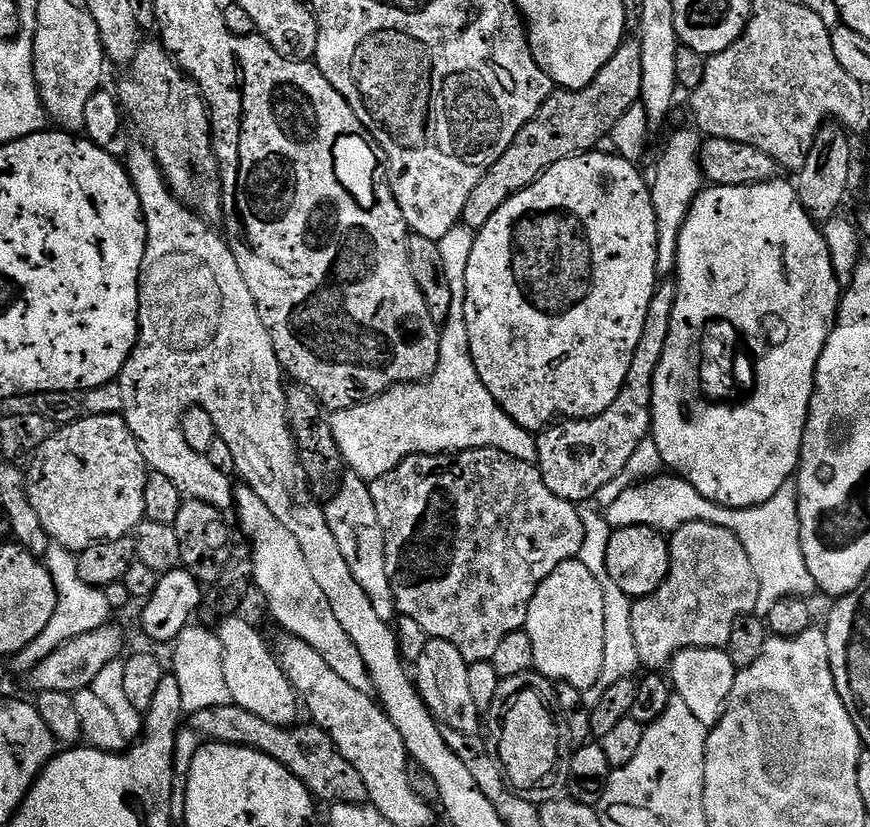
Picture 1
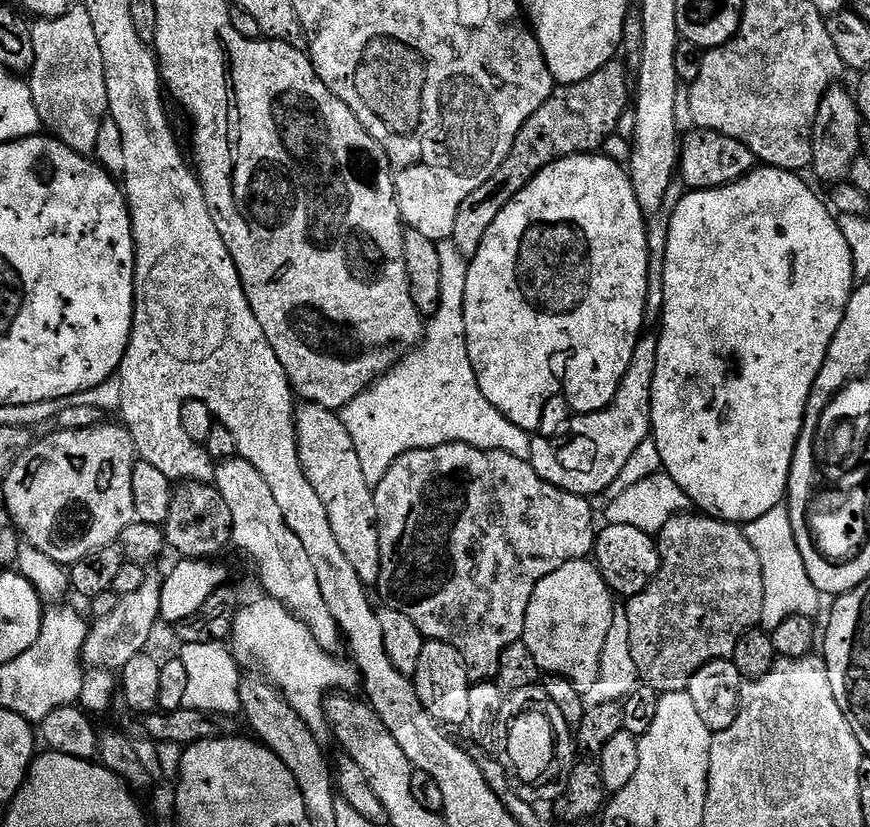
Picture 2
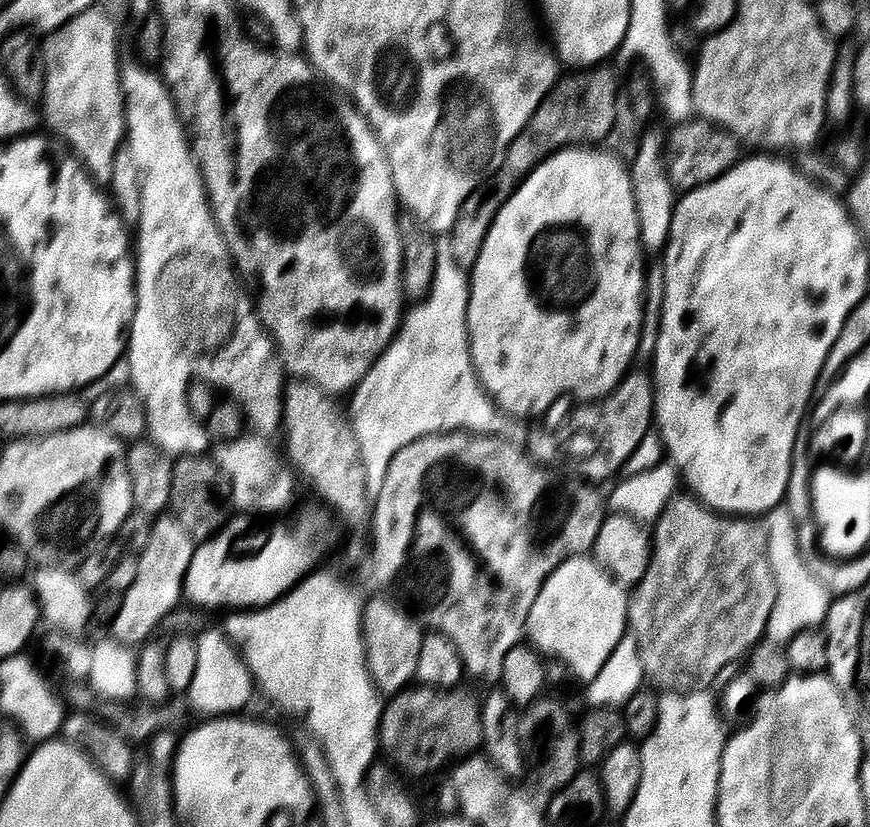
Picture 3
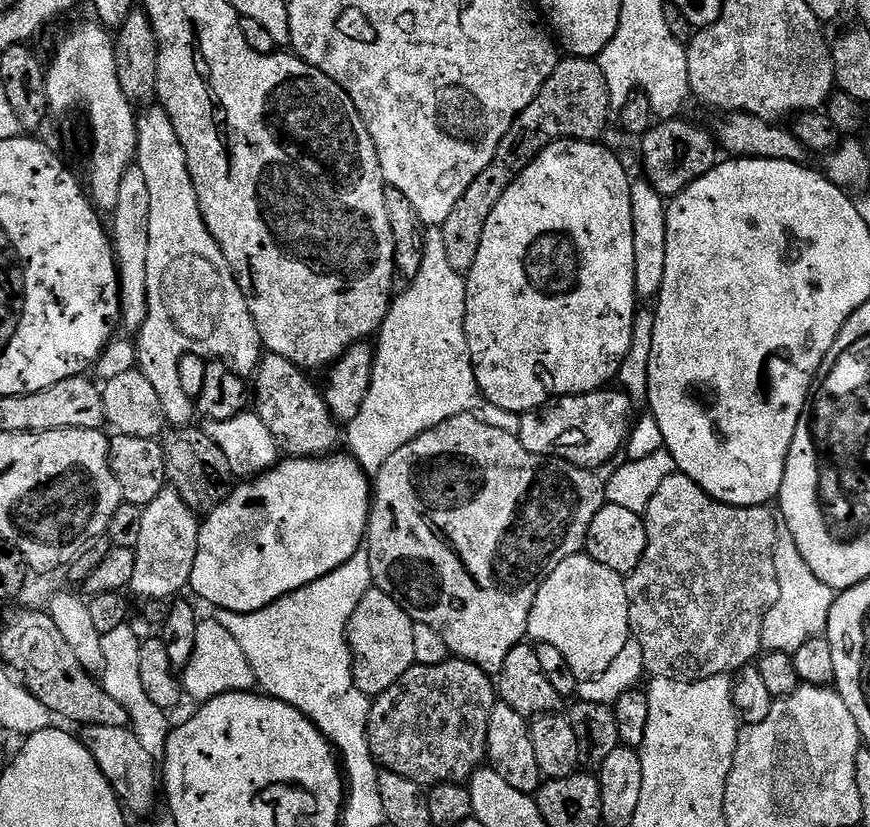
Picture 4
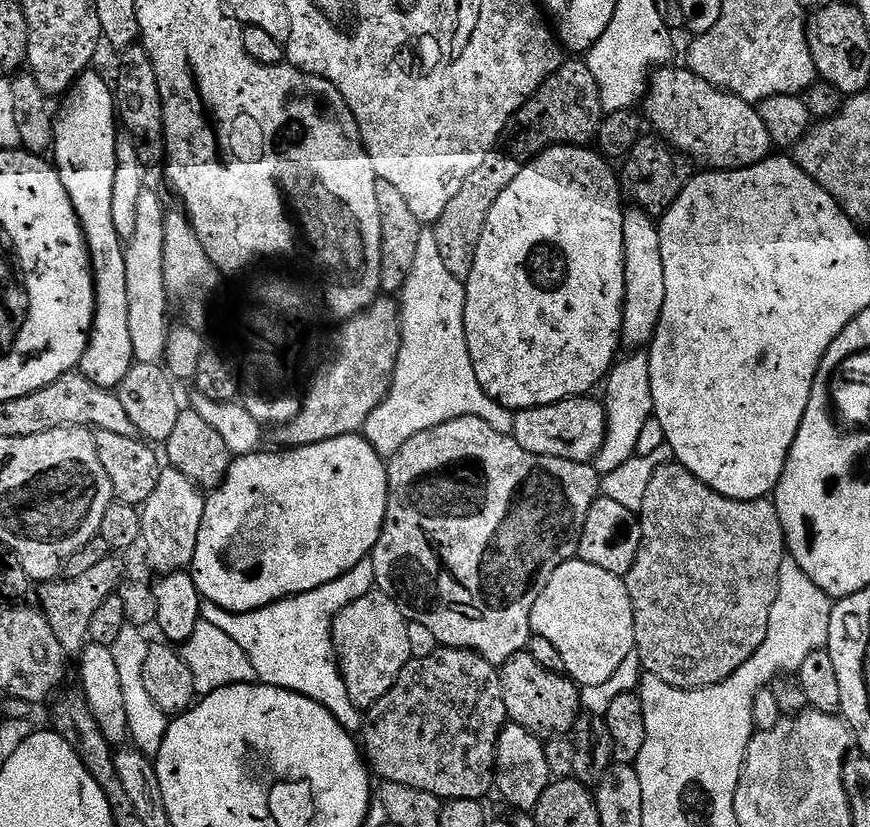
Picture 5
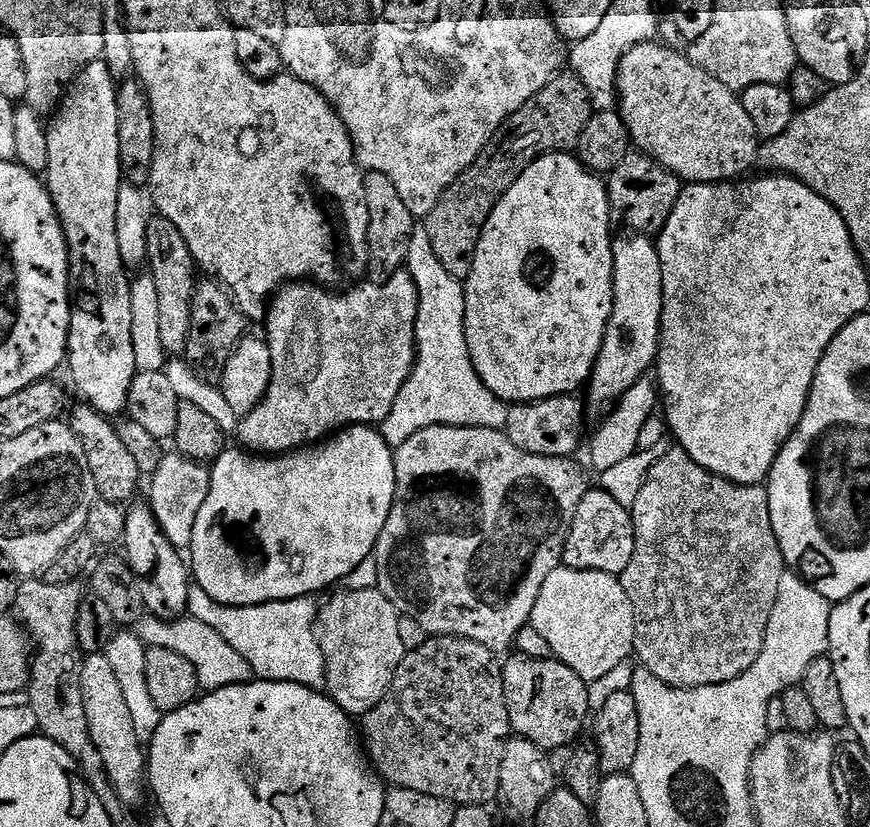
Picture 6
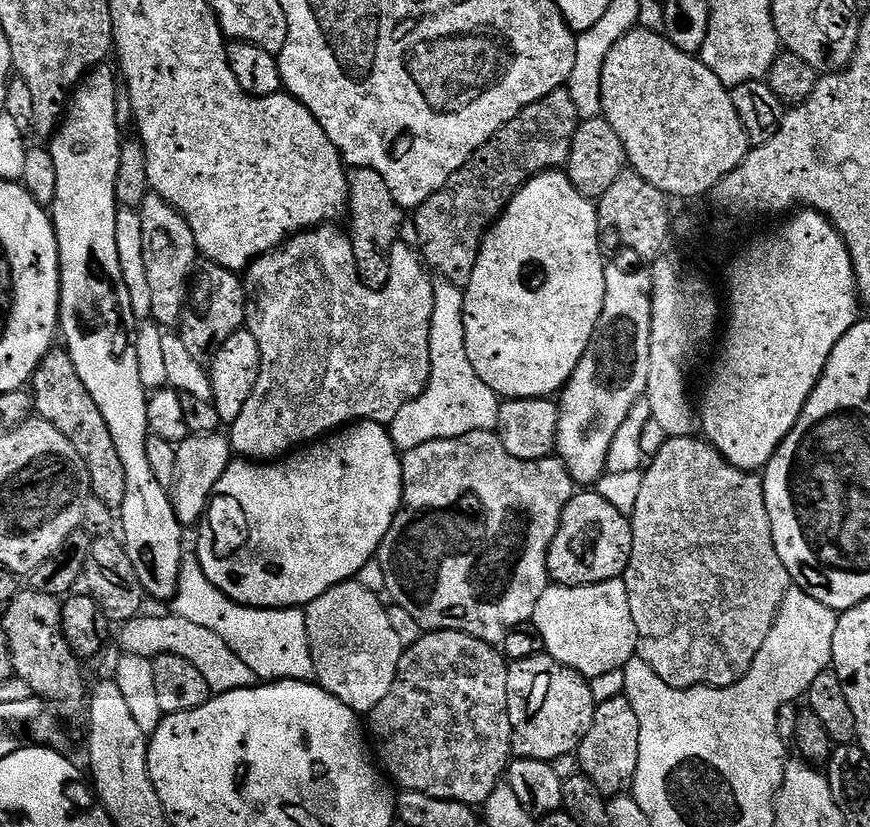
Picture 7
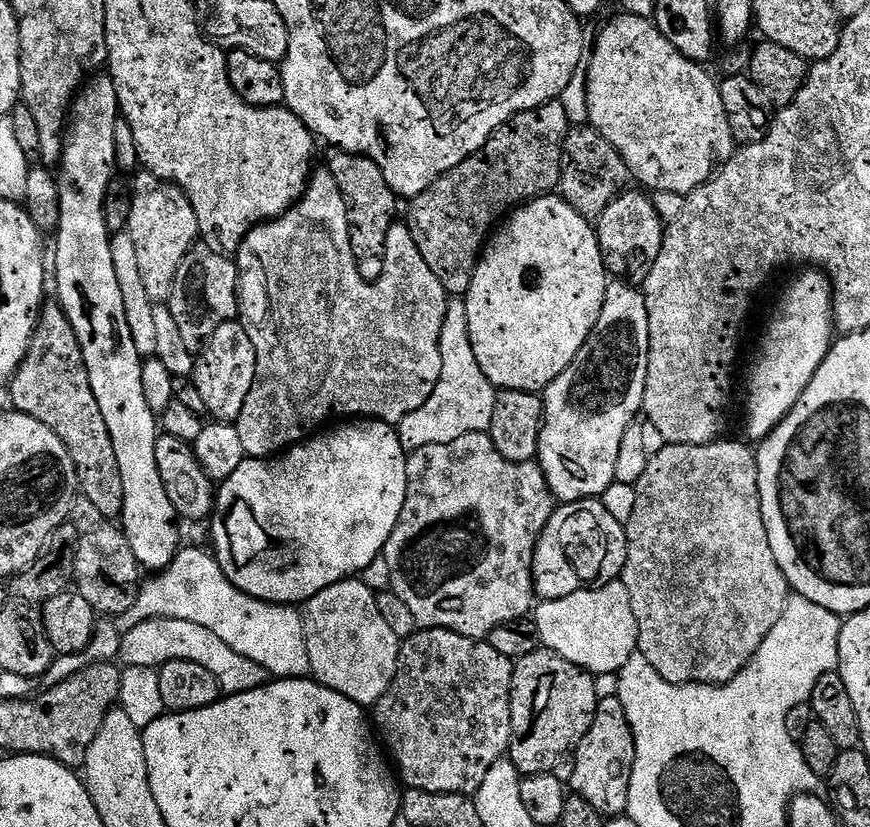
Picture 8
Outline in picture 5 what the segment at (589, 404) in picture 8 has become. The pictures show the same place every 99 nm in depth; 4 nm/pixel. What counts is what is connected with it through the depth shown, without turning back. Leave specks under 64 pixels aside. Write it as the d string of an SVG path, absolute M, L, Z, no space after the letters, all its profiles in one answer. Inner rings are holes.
M641 207L625 211L622 222L624 243L624 313L620 338L628 350L640 350L651 345L656 335L662 302L666 302L666 270L662 270L662 242L660 229L654 217Z

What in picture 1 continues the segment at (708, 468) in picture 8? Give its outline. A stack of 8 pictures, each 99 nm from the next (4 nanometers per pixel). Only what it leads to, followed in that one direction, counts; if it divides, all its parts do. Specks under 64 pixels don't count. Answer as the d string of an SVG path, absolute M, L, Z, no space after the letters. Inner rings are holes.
M708 522L679 525L669 537L670 570L662 586L654 593L633 601L631 630L641 665L650 672L661 671L671 663L676 653L690 648L725 649L734 622L739 617L753 615L758 602L758 578L746 548L725 527Z

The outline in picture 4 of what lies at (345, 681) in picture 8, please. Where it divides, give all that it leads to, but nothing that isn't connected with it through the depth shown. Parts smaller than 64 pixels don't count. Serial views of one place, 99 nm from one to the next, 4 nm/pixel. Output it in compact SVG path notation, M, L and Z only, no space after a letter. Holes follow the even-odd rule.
M373 586L366 598L358 602L358 610L354 610L348 623L348 645L352 651L354 682L362 694L369 698L382 695L416 663L414 628L415 623L406 610L402 610L402 606L398 606L398 602L394 602L394 598L390 598L390 594L381 588Z

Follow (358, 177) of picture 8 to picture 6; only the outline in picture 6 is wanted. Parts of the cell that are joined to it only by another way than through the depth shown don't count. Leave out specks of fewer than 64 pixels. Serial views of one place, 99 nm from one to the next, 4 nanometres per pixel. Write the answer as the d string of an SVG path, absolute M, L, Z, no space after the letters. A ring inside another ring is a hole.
M364 172L366 186L366 208L370 210L370 230L368 231L368 245L370 258L368 259L367 281L374 285L385 285L405 265L409 252L412 231L418 226L417 221L406 210L406 202L402 202L394 182L386 178L386 174Z

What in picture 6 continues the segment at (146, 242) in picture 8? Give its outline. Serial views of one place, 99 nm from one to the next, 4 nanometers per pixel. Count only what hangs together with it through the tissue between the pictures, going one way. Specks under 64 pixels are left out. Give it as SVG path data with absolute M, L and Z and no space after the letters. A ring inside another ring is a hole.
M153 218L148 224L148 270L154 278L158 295L158 334L164 351L170 356L183 355L189 342L190 318L195 292L195 261L186 246L186 238L178 234L178 226L163 218Z

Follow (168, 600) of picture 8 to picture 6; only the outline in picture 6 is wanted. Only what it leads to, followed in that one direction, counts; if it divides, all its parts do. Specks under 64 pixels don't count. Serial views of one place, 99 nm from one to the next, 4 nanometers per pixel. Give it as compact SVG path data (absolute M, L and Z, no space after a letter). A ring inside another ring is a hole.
M194 586L190 590L187 615L198 622L206 622L211 626L246 662L250 662L252 673L262 680L277 680L287 684L301 684L307 688L323 689L326 685L326 666L322 658L322 650L318 646L315 635L310 634L310 612L308 616L309 597L299 596L293 600L271 600L269 604L251 604L250 607L234 607L229 604L220 604L202 586Z

